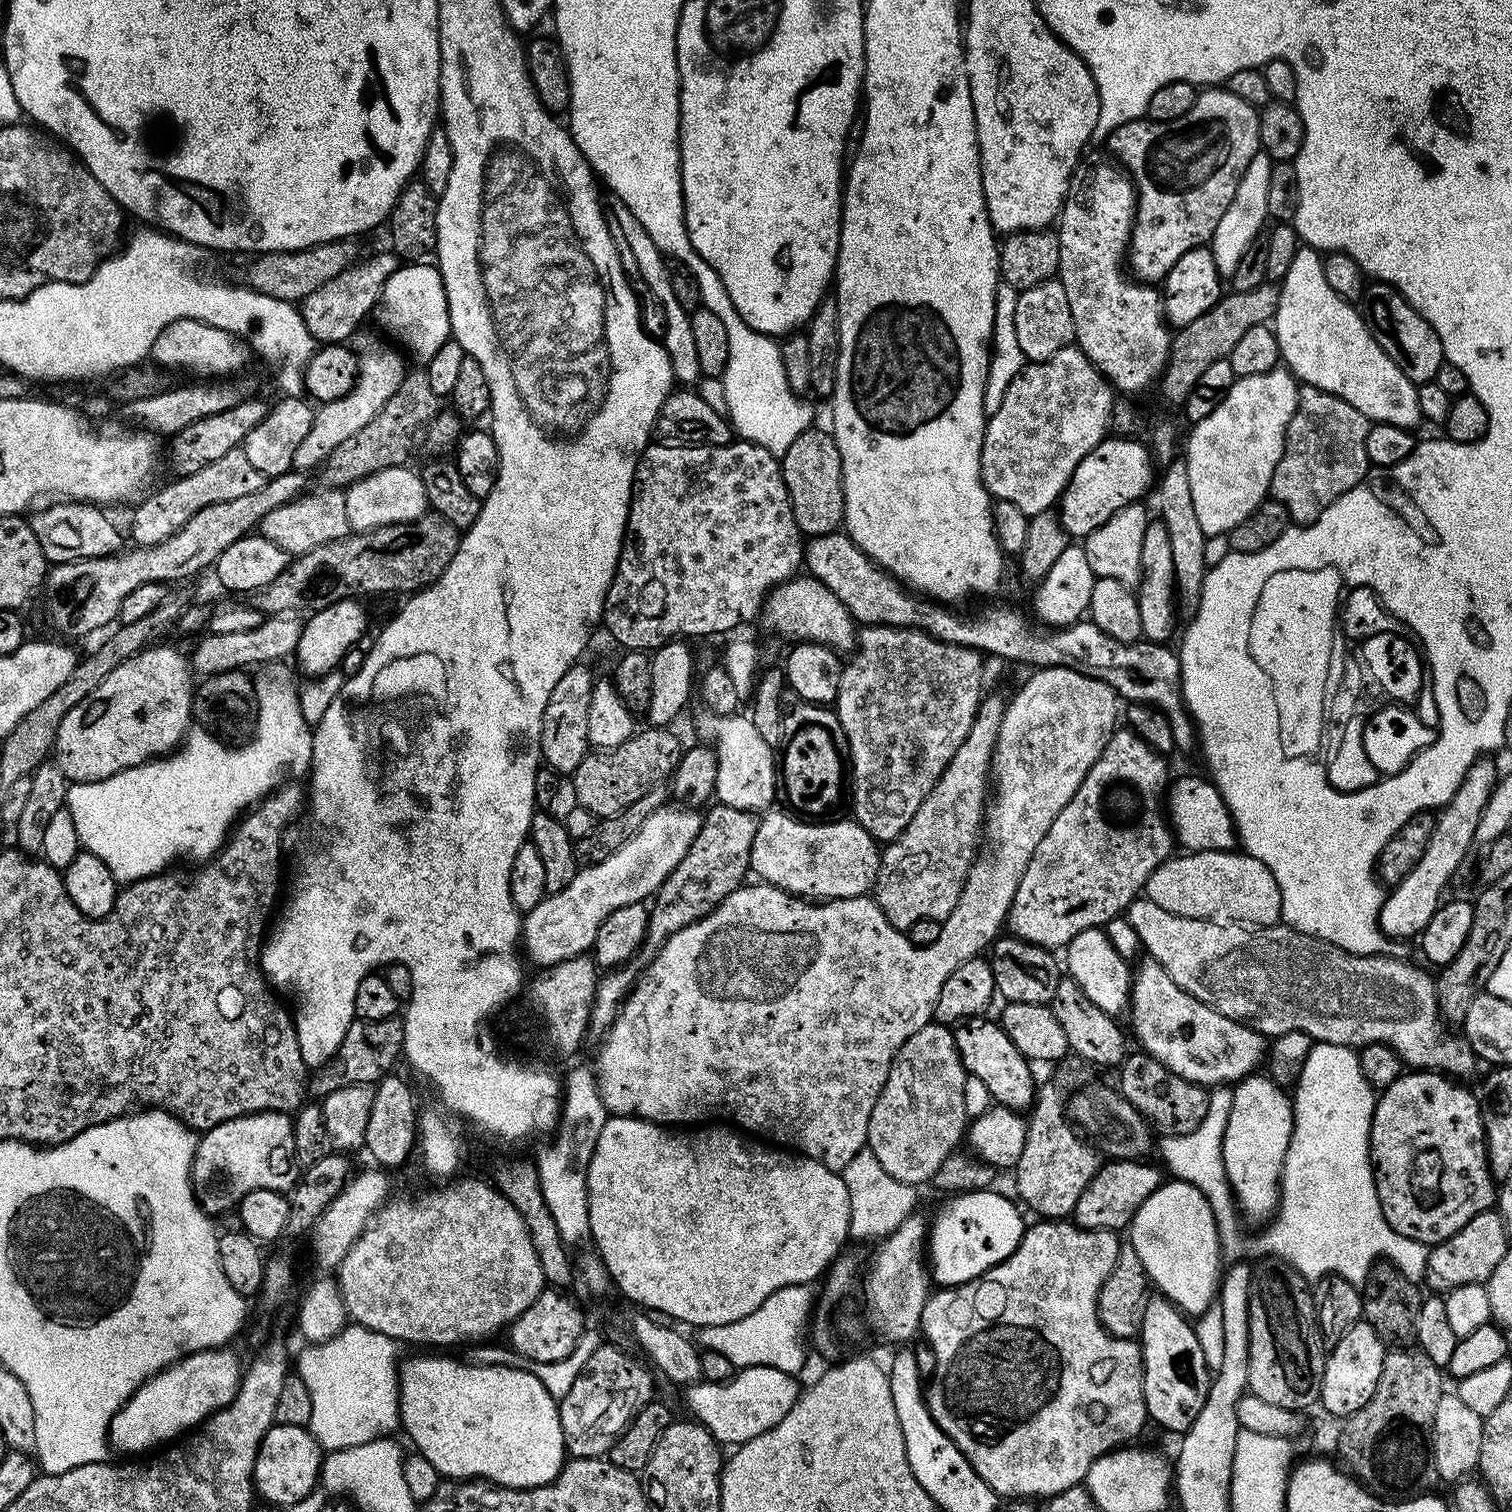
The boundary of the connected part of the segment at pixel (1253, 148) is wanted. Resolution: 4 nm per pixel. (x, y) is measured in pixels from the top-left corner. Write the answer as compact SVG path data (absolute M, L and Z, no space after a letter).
M1212 86L1201 91L1194 106L1174 122L1141 118L1108 135L1106 147L1136 185L1136 220L1126 264L1137 281L1163 281L1186 250L1203 248L1211 241L1250 158L1261 151L1259 121L1257 109L1230 94L1227 87Z

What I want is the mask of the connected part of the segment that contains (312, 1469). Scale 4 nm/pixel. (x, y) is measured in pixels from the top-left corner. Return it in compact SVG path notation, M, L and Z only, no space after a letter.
M275 1423L264 1435L254 1462L252 1483L257 1497L269 1500L272 1504L297 1504L311 1497L316 1483L322 1480L322 1465L325 1453L320 1452L320 1444L311 1436L311 1431L302 1426L286 1426Z

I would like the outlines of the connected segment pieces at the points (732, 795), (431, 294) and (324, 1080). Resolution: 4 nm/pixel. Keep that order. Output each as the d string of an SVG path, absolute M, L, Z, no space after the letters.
M707 710L701 711L696 720L696 732L701 741L714 743L718 776L716 778L715 799L726 806L734 806L738 810L746 810L753 814L773 807L776 798L776 769L773 745L762 742L762 734L754 730L751 719L747 715L733 714L715 716Z
M408 262L390 274L380 303L374 309L374 320L380 323L379 331L395 341L409 357L412 355L420 362L434 358L452 334L448 299L439 267L432 262Z
M393 1018L382 1022L366 1022L353 1019L346 1030L346 1038L342 1038L342 1046L334 1054L334 1058L325 1068L313 1071L306 1085L307 1091L323 1098L334 1090L345 1088L351 1084L377 1085L385 1076L393 1071L396 1059L401 1059L405 1051L404 1020Z

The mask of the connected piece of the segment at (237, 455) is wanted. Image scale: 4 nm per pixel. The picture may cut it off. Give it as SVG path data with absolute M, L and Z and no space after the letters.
M243 447L230 450L230 454L222 454L222 458L210 462L210 466L202 466L202 470L194 470L194 474L176 476L157 492L149 491L135 505L137 508L132 516L131 543L141 548L154 546L182 530L182 526L186 526L186 522L190 522L190 518L202 510L202 506L226 502L230 498L242 498L242 494L254 494L254 490L258 490L264 483L266 478L254 470L254 466L250 466L250 458L246 458Z

